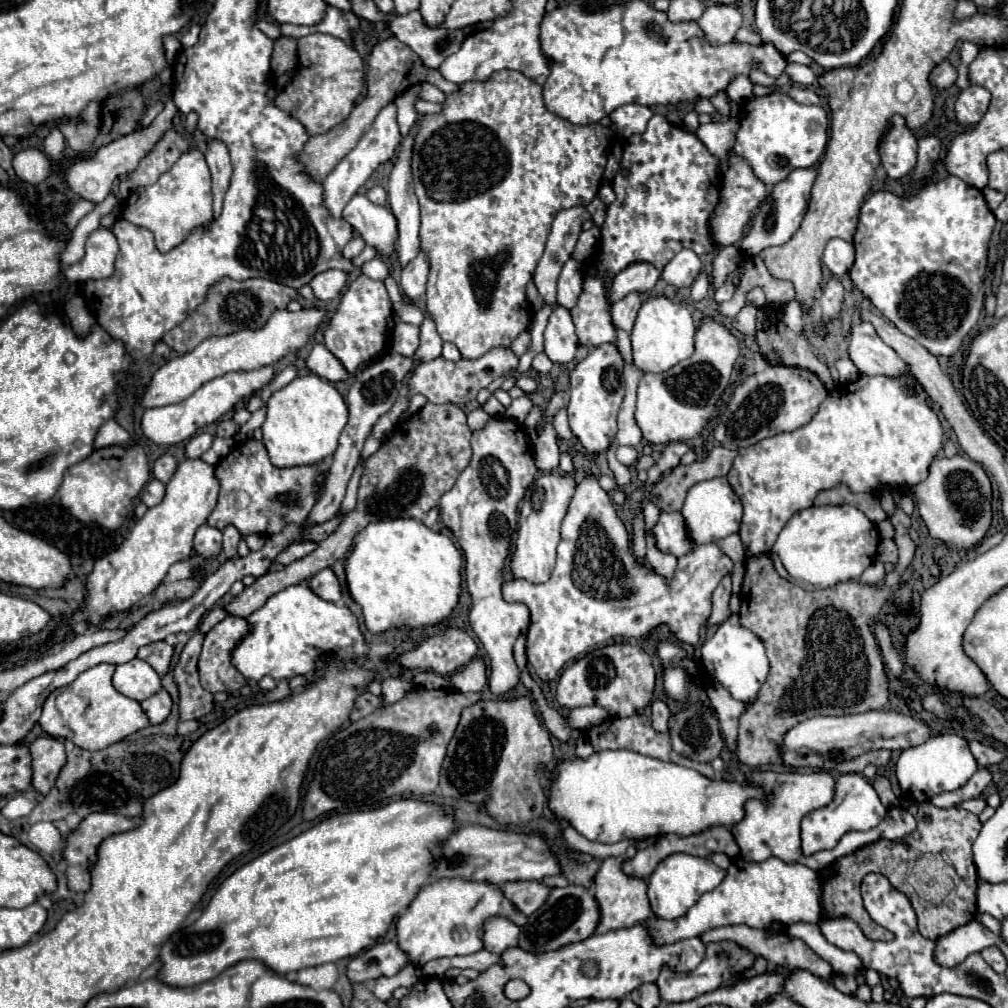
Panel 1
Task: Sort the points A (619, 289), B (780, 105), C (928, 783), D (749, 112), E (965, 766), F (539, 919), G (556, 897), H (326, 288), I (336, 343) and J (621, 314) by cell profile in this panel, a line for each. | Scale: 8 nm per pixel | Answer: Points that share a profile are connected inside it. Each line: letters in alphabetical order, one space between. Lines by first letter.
A
B D
C E
F G
H
I
J

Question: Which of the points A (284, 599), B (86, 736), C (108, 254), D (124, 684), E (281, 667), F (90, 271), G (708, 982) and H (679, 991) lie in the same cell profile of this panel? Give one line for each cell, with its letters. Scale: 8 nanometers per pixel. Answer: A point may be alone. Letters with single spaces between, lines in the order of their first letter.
A E
B
C F
D
G H

